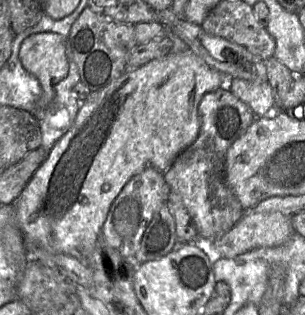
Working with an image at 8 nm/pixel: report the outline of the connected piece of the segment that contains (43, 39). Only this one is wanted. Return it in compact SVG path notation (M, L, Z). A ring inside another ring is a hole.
M52 32L32 34L23 40L19 59L24 69L35 76L41 86L37 108L46 108L55 97L55 86L68 74L65 39Z

